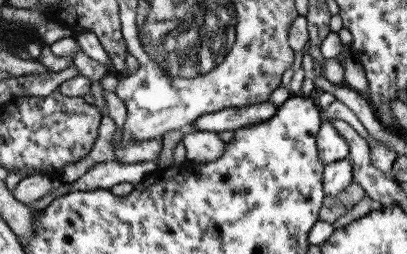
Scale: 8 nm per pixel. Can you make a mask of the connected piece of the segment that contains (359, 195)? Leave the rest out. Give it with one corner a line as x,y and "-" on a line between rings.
352,183
336,195
326,195
319,212
319,220
334,223
340,216
350,212
360,200
367,196
359,184

